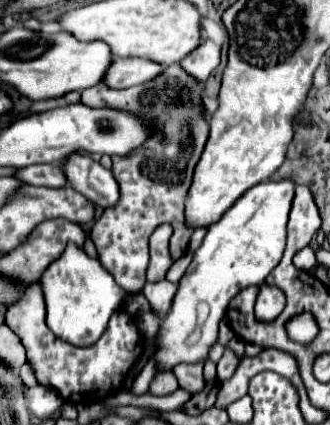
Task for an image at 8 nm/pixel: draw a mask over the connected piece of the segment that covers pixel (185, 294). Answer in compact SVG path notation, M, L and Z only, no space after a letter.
M282 179L278 183L266 181L262 185L256 185L254 189L248 189L230 211L222 215L218 223L214 223L202 245L194 251L194 259L184 273L184 277L178 283L178 291L174 295L172 307L164 321L160 323L160 331L156 335L156 351L154 361L160 371L170 371L180 363L202 363L208 359L208 353L214 343L218 343L218 321L226 313L226 307L230 299L244 287L244 285L262 285L266 275L278 265L284 245L286 245L286 223L288 223L288 211L294 197L294 183L288 179Z

